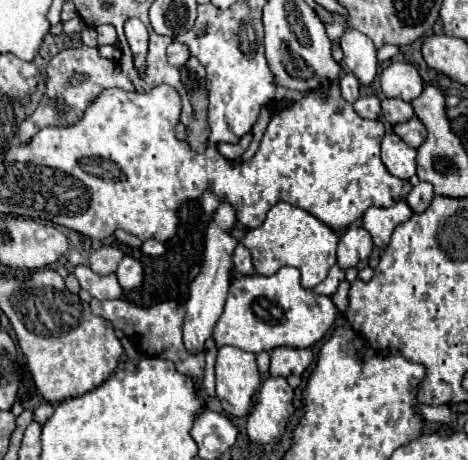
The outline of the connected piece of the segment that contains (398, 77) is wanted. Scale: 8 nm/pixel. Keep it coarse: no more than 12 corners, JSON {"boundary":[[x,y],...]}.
{"boundary":[[396,60],[380,74],[384,96],[412,102],[424,88],[418,68]]}

